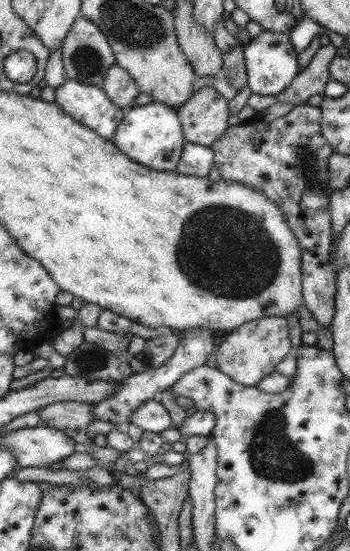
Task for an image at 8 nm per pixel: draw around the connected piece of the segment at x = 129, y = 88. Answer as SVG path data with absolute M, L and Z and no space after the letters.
M116 64L106 71L105 77L101 88L111 101L124 111L133 107L136 97L140 94L133 77Z

